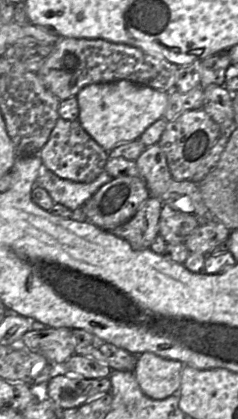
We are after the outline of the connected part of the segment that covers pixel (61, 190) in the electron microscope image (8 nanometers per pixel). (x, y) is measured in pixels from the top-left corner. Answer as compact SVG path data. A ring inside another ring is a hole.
M43 168L34 187L42 187L48 191L54 202L63 204L71 210L75 210L90 199L104 184L113 177L103 171L92 182L75 182L57 176L54 172Z

